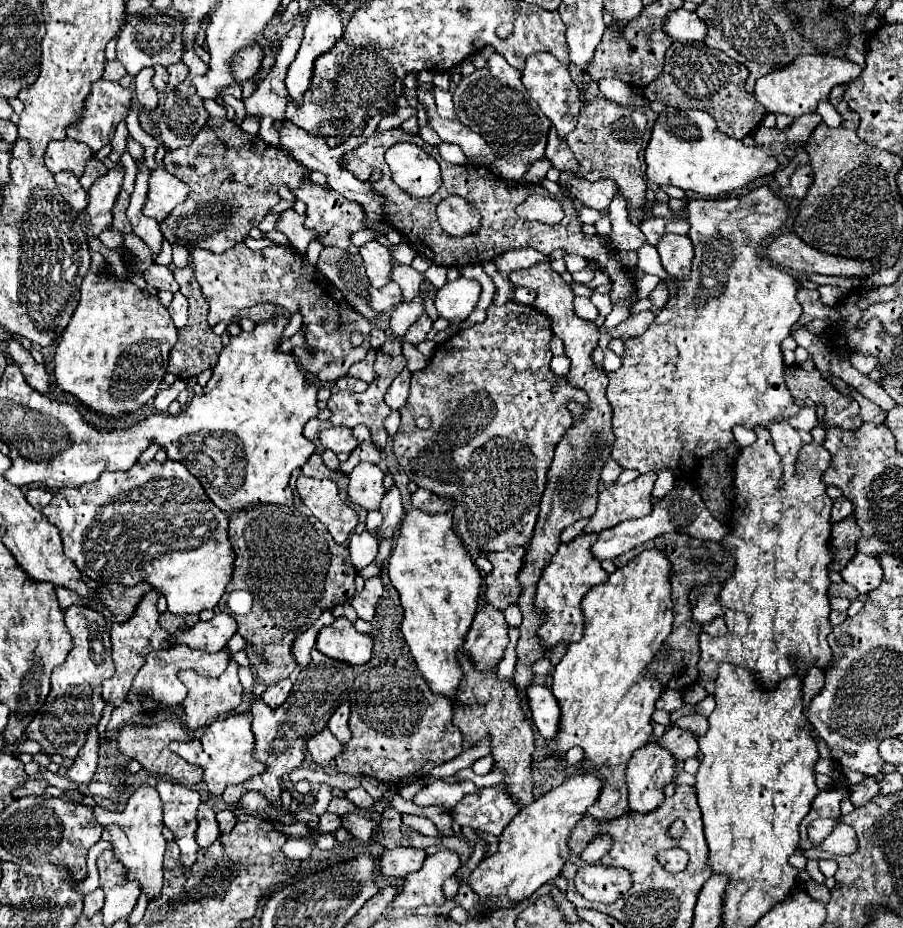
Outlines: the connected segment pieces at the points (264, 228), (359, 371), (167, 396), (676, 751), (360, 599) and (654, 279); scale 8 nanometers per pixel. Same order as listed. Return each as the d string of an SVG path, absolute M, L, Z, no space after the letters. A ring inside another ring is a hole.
M281 200L267 216L265 216L265 220L257 226L261 232L271 232L271 230L275 230L275 222L277 222L277 216L283 212L283 210L287 210L287 208L291 208L293 206L293 202L287 202L287 200Z
M371 348L363 360L355 362L355 364L349 368L349 376L361 378L361 380L365 380L365 382L373 382L373 378L375 378L375 372L373 372L375 356L377 356L377 350Z
M177 378L169 388L165 388L165 390L161 390L157 396L155 396L155 410L161 410L161 412L167 412L167 408L169 408L169 404L173 402L173 400L177 400L177 396L183 392L187 388L187 382L185 380L181 380L181 378Z
M671 726L665 730L665 734L659 738L659 744L669 748L671 754L677 758L677 760L687 760L687 758L693 758L697 756L699 748L697 748L697 738L693 732L689 730L681 730L679 726Z
M373 576L365 580L365 588L361 592L357 592L351 600L351 606L357 610L359 618L363 620L373 620L375 614L375 606L379 596L383 594L383 584L381 584L381 576Z
M645 274L641 279L635 282L635 294L641 294L641 299L646 298L659 281L659 277Z

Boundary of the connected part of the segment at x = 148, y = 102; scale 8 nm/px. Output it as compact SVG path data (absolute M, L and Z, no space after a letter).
M143 68L135 76L135 94L145 110L157 108L157 90L155 90L151 80L153 80L153 68Z

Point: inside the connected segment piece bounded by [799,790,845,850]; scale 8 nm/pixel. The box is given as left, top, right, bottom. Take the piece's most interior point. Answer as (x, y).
(826, 805)

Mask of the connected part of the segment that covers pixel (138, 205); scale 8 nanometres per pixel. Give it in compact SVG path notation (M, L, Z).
M145 160L139 162L139 172L137 172L137 180L135 180L135 190L131 194L131 204L127 208L127 218L133 226L133 232L151 248L153 256L161 250L161 242L163 242L163 236L161 236L161 230L159 230L159 224L145 216L143 214L143 206L145 206L145 196L149 192L149 168L145 164Z

